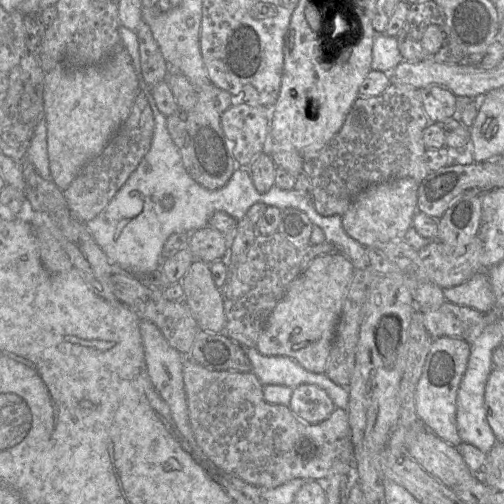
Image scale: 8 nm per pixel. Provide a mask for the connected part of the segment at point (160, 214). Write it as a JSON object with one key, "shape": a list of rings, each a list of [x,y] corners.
{"shape":[[[120,25],[119,36],[131,56],[139,90],[151,107],[154,130],[150,149],[136,170],[107,207],[85,223],[95,242],[113,264],[131,273],[152,272],[160,268],[164,260],[164,243],[172,234],[192,233],[204,228],[208,226],[211,215],[218,211],[227,213],[237,221],[242,220],[253,204],[262,202],[280,210],[292,207],[303,211],[323,231],[325,242],[333,244],[337,252],[347,257],[355,269],[369,266],[366,247],[347,235],[341,216],[321,216],[315,210],[313,200],[306,199],[294,189],[282,190],[274,185],[268,192],[259,193],[253,184],[249,168],[246,167],[237,167],[226,185],[217,190],[208,190],[195,182],[183,166],[179,150],[168,132],[166,117],[158,110],[151,94],[152,88],[144,81],[136,33]]]}

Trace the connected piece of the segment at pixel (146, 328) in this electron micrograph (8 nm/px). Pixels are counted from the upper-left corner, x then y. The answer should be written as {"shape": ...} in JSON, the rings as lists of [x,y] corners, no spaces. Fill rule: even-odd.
{"shape":[[[140,320],[140,333],[150,380],[158,394],[168,405],[172,419],[180,434],[192,448],[197,448],[189,423],[188,405],[183,381],[185,356],[170,346],[160,329],[154,323],[147,320]]]}

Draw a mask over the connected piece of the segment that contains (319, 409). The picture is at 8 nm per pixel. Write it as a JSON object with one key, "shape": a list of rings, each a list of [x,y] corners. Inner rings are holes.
{"shape":[[[314,384],[293,388],[288,407],[299,420],[310,424],[326,420],[336,408],[326,391]]]}

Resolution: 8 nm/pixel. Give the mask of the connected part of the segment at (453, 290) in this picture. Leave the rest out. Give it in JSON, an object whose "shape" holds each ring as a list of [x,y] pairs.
{"shape":[[[480,270],[458,286],[443,289],[443,294],[448,302],[482,313],[490,312],[495,306],[495,295],[486,270]]]}

